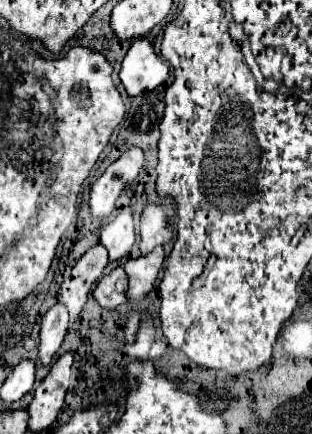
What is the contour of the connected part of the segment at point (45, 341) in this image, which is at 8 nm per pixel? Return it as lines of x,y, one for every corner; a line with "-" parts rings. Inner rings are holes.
54,304
42,318
38,364
44,368
52,362
64,336
68,332
68,310
62,304

